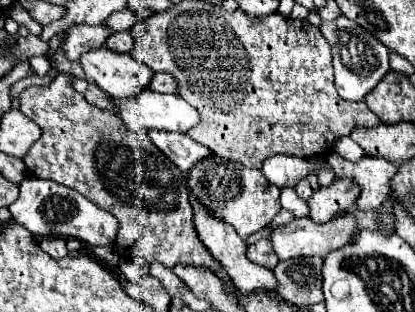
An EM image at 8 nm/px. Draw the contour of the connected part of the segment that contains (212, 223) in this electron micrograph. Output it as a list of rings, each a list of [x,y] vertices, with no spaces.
[[[191,203],[191,207],[193,207],[193,213],[195,213],[195,227],[197,227],[199,239],[209,249],[209,253],[227,269],[227,273],[231,275],[235,287],[241,293],[253,293],[255,289],[261,287],[261,289],[267,289],[271,295],[275,295],[277,281],[275,281],[273,271],[269,271],[261,265],[255,265],[247,259],[247,255],[245,255],[247,243],[237,235],[237,231],[233,231],[233,227],[229,227],[227,223],[221,223],[219,219],[213,219],[213,215],[209,215],[209,211],[205,211],[203,207],[197,207],[197,203]]]

